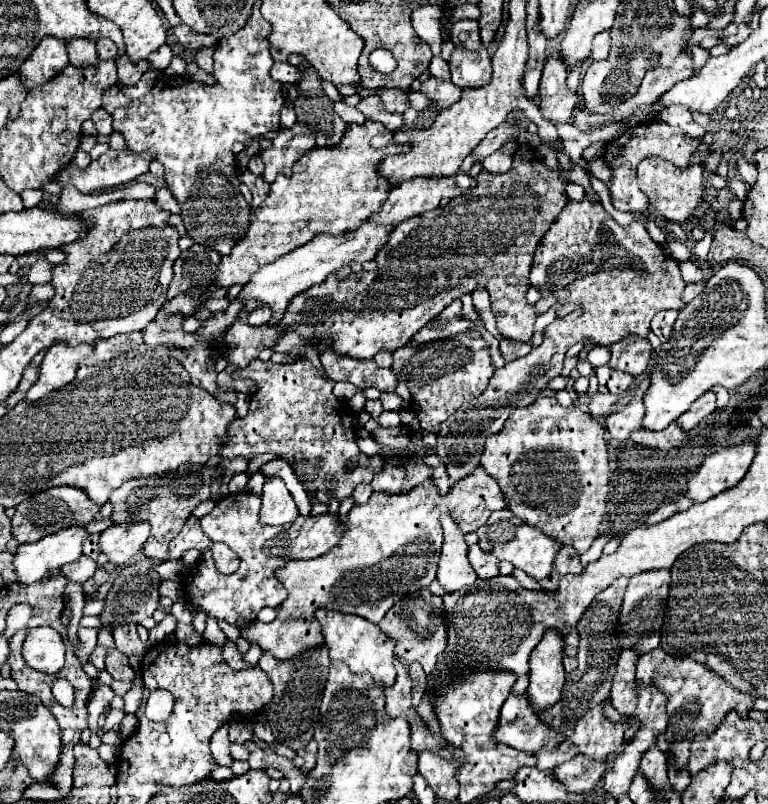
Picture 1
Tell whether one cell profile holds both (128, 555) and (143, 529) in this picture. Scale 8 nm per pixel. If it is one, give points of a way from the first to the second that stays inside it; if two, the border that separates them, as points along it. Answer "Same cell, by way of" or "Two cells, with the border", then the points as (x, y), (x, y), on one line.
Same cell, by way of (135, 542)

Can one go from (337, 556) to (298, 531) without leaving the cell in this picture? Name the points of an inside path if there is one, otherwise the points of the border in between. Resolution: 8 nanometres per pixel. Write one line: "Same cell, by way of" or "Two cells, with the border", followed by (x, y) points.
Two cells, with the border (285, 588), (276, 579), (274, 575), (275, 570), (291, 560), (303, 561), (325, 555), (333, 546), (339, 543), (343, 531), (343, 521)

